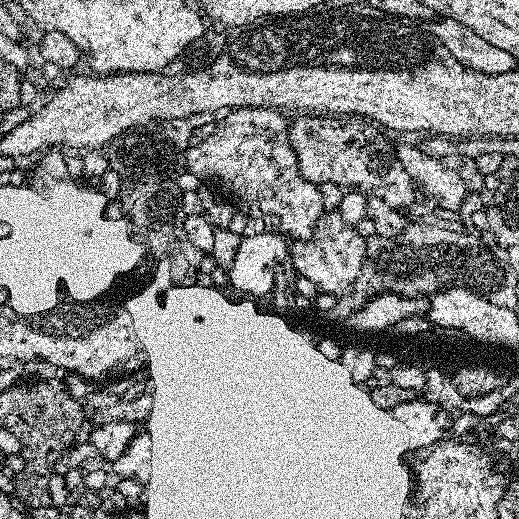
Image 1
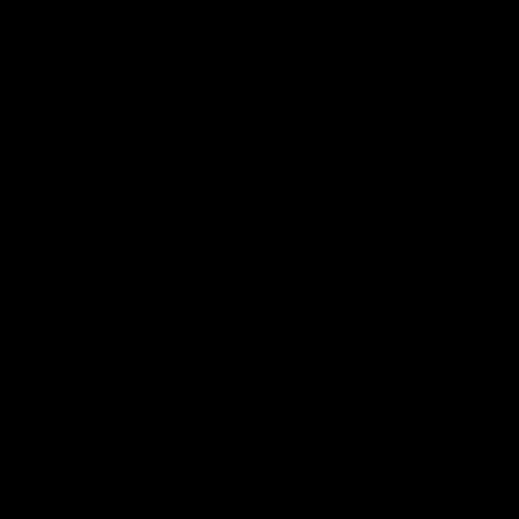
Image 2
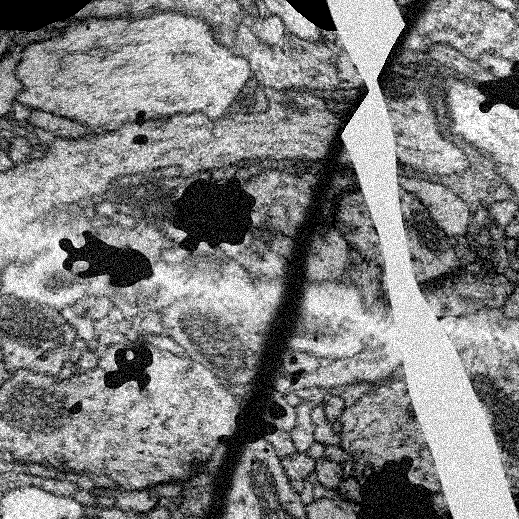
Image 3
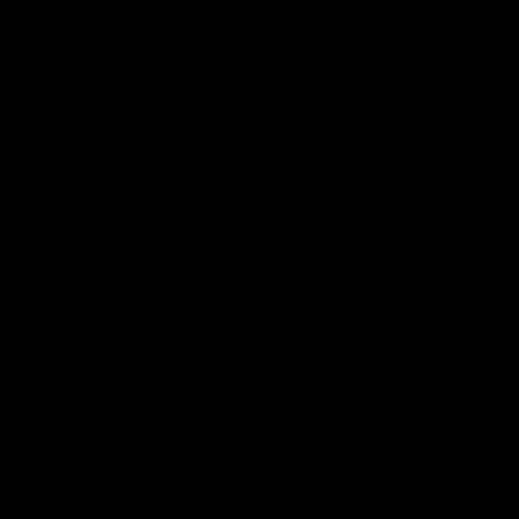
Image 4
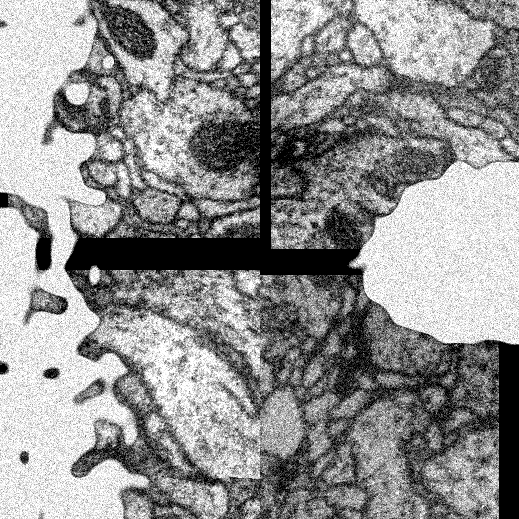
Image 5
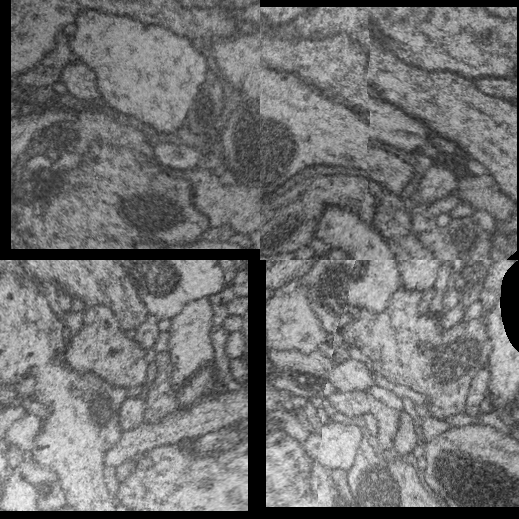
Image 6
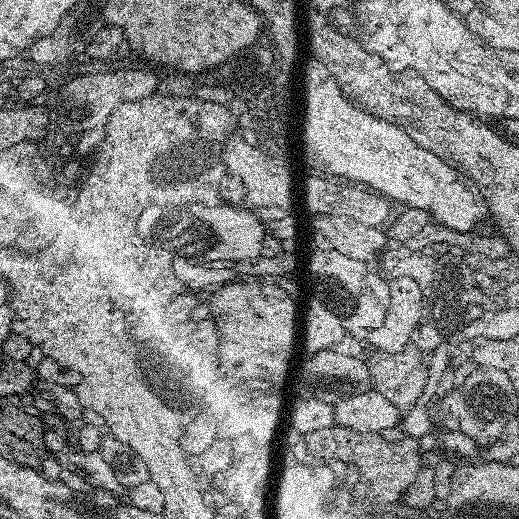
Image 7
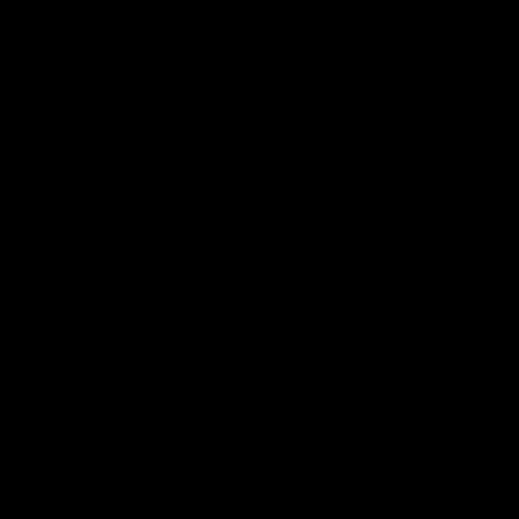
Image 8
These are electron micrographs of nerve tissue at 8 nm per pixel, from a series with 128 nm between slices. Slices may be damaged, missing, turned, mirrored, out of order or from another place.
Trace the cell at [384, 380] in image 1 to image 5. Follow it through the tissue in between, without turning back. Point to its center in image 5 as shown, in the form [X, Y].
[104, 173]

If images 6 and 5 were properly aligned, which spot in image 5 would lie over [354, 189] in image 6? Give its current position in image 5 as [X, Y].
[163, 496]

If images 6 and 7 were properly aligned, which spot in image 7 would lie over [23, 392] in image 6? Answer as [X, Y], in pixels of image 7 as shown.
[83, 373]

